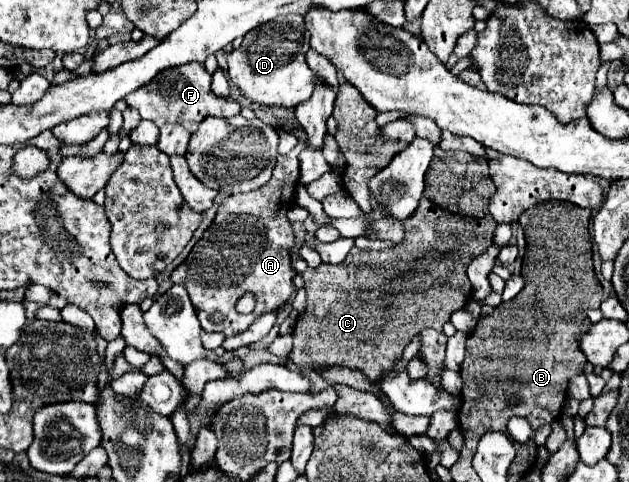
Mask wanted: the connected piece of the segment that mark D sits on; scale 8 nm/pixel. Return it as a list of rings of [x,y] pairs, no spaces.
[[[279,17],[253,29],[243,37],[239,49],[229,53],[229,79],[237,89],[253,103],[295,107],[307,101],[313,93],[313,71],[305,63],[309,49],[309,31],[305,29],[303,17]]]

